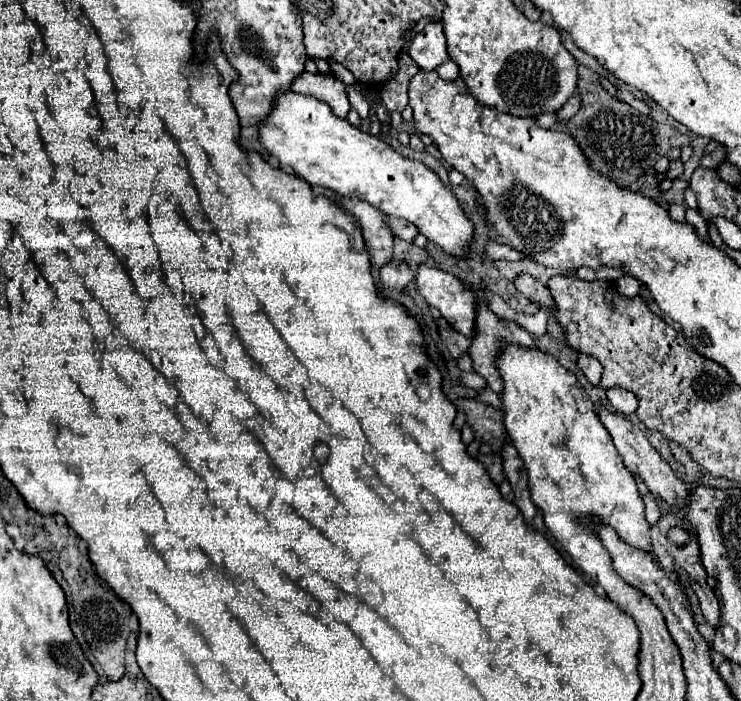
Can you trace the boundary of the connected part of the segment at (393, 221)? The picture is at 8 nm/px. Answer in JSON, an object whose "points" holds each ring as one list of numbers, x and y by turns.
{"points":[[387,218,387,224,391,226,391,230,399,238,409,240,409,242,413,242,417,238,417,234,419,234,419,228,415,224,411,224,409,220,403,220,403,218]]}

